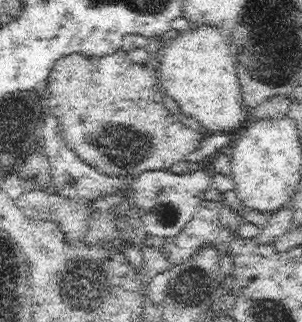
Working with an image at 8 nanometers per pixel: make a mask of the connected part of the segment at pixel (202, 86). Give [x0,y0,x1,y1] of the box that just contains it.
[157,26,248,136]

